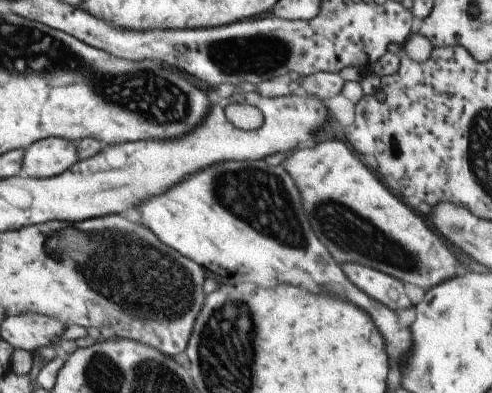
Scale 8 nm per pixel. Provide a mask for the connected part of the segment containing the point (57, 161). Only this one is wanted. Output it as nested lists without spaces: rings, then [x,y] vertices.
[[[59,137],[44,138],[25,148],[21,175],[40,179],[57,176],[78,160],[80,157],[75,142]]]

